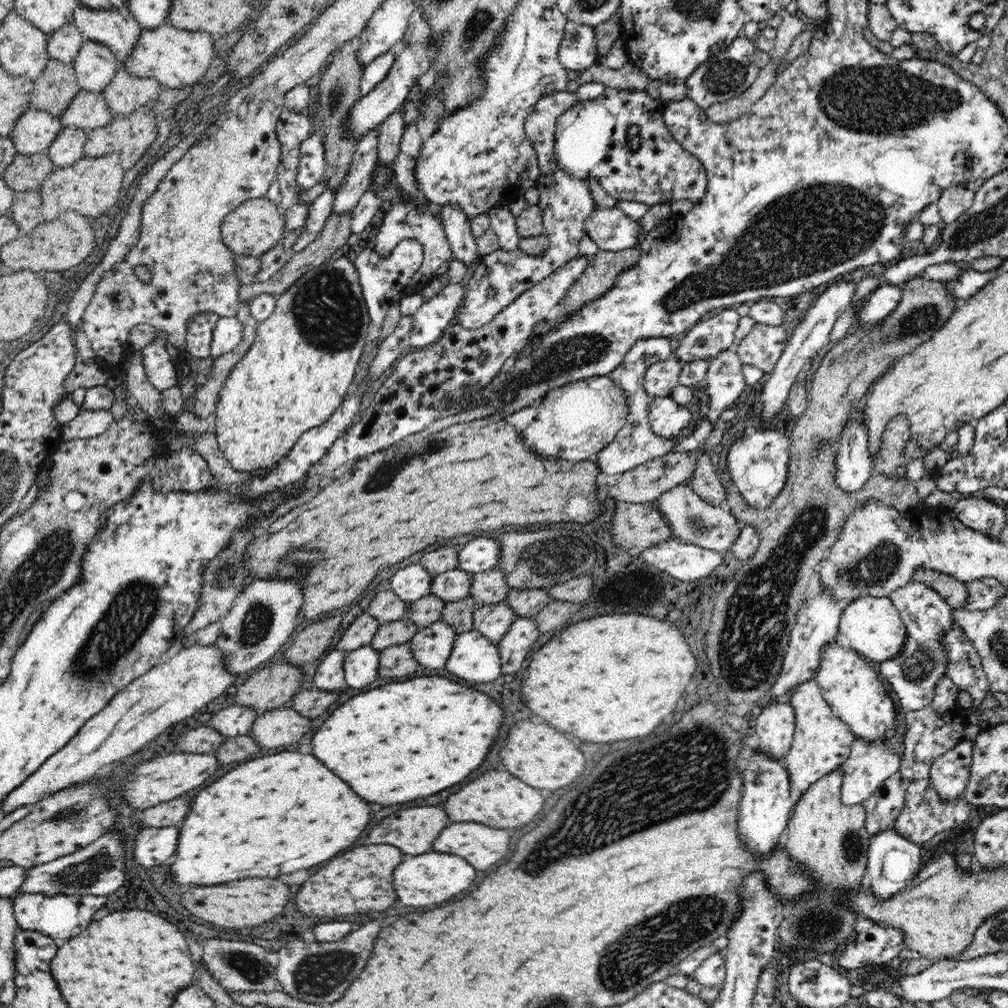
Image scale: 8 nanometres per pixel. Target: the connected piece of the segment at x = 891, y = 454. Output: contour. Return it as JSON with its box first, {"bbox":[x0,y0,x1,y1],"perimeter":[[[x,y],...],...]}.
{"bbox":[876,418,910,476],"perimeter":[[[896,418],[890,422],[888,430],[884,432],[881,451],[877,454],[876,468],[884,475],[905,476],[904,444],[910,438],[906,418]]]}

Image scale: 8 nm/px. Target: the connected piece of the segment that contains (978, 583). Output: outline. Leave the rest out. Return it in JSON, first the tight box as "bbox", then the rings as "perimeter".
{"bbox":[962,578,1006,610],"perimeter":[[[983,578],[965,583],[968,596],[962,607],[966,610],[988,610],[1006,594],[1004,585],[994,578]]]}

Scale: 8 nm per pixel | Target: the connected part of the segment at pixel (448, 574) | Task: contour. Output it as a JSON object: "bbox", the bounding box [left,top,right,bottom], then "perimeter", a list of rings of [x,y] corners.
{"bbox":[429,568,470,603],"perimeter":[[[458,568],[447,570],[438,576],[432,577],[429,594],[441,598],[445,603],[468,597],[470,576],[470,573],[466,573]]]}

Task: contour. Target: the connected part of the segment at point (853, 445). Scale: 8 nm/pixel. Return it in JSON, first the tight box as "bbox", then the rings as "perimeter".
{"bbox":[834,422,870,494],"perimeter":[[[850,422],[841,433],[834,481],[847,494],[858,492],[870,478],[870,468],[867,429],[859,422]]]}

